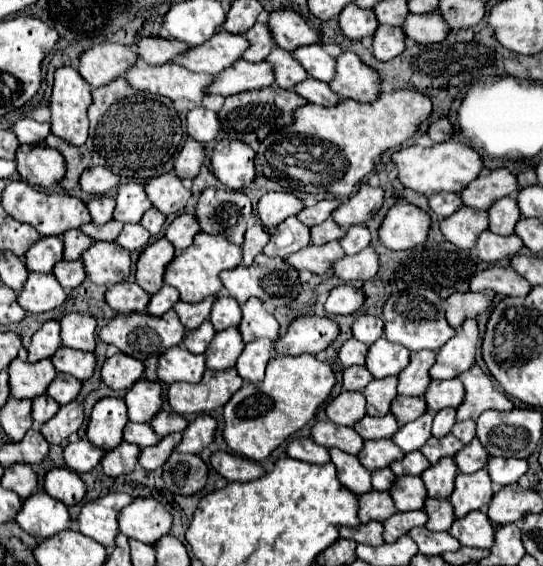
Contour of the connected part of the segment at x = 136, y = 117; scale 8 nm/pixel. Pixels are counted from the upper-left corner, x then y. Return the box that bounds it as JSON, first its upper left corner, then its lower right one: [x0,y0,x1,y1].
[47,77,183,189]

